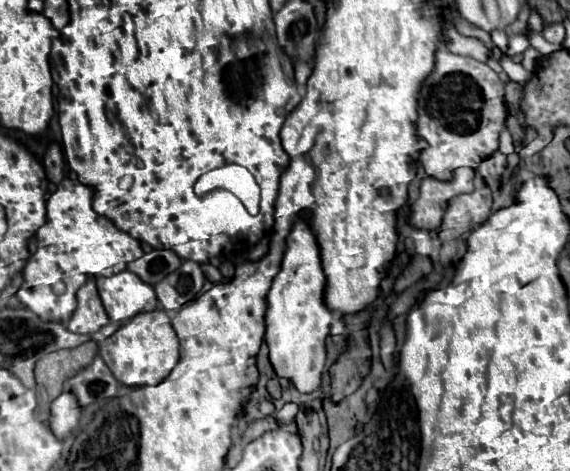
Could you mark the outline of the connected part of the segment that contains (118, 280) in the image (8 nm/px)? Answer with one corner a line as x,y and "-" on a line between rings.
127,269
111,277
95,279
103,307
113,323
127,321
141,311
157,309
157,297
153,287
143,283
135,273

